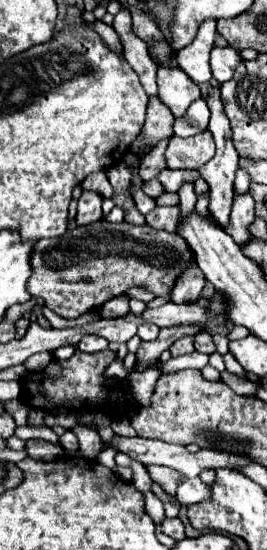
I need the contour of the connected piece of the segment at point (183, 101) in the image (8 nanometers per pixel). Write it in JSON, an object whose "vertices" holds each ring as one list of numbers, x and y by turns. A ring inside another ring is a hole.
{"vertices":[[161,66,157,70,157,84,161,102,173,112,175,118,181,118,187,112,189,104,201,98,199,86,189,80,189,76,179,68]]}

